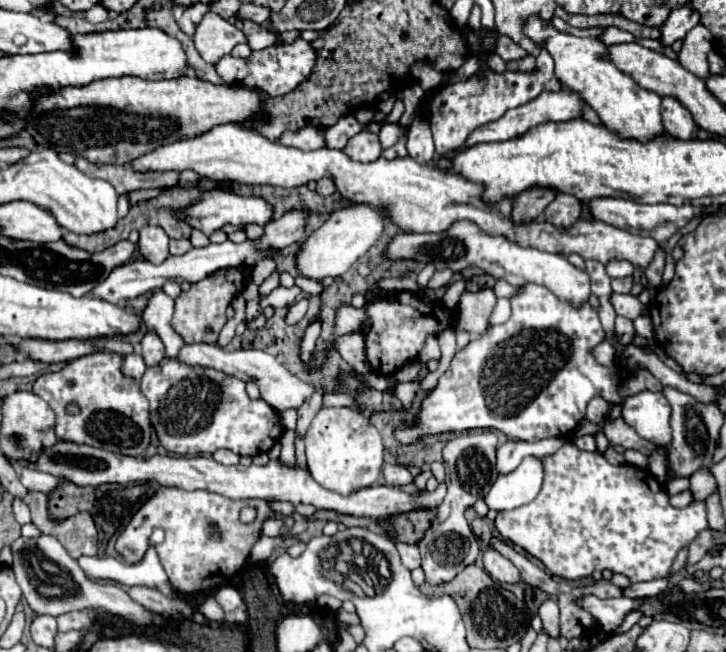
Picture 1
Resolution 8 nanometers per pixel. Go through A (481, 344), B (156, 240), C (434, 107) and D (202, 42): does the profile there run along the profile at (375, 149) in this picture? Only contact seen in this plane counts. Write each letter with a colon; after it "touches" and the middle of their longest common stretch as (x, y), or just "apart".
A: apart
B: apart
C: apart
D: apart

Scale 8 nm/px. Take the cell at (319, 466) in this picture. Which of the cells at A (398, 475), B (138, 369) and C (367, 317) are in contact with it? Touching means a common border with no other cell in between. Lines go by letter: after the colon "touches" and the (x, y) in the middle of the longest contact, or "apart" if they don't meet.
A: touches (381, 471)
B: apart
C: apart

